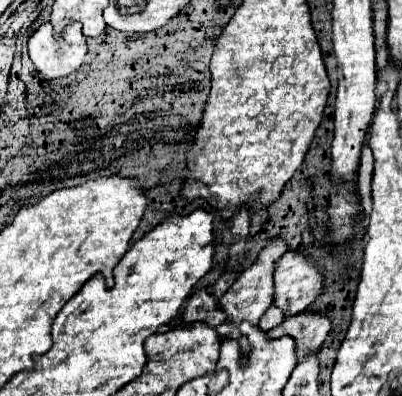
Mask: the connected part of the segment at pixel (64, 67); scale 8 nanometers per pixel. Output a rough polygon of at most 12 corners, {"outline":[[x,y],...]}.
{"outline":[[49,22],[29,38],[45,80],[75,72],[87,54],[79,24],[57,38]]}

